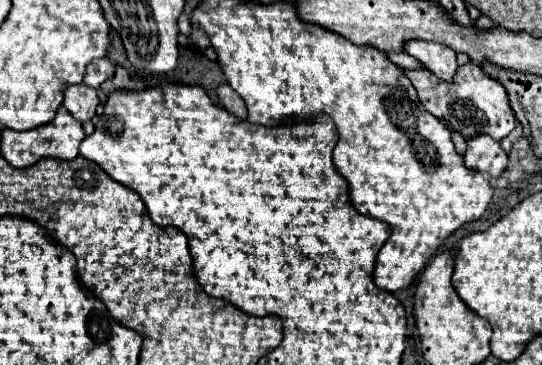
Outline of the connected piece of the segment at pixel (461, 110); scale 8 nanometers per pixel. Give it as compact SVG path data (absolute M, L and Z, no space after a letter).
M471 61L457 69L453 81L441 81L427 69L405 69L405 75L411 79L413 87L417 89L423 107L439 121L443 121L449 129L461 133L465 139L485 133L501 141L515 127L515 115L509 105L507 91L501 87L501 83L491 79L487 73L481 71L479 65Z

